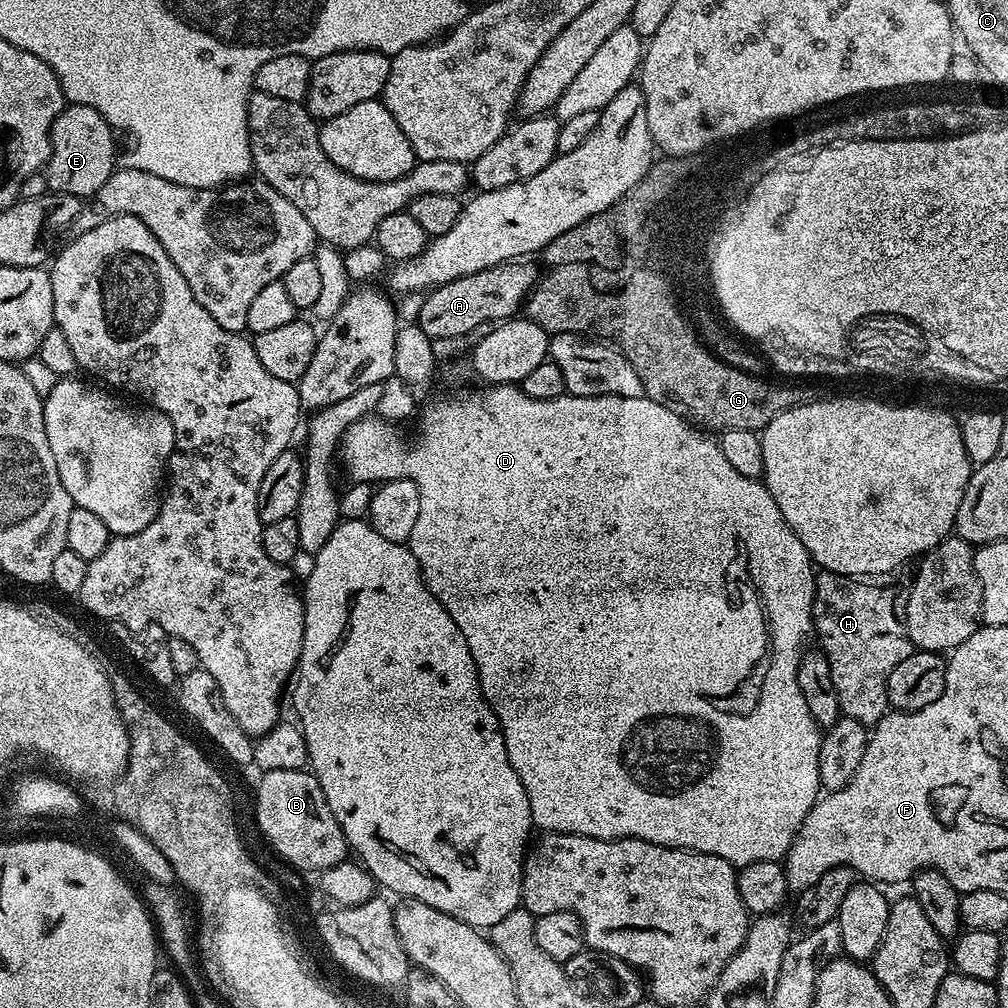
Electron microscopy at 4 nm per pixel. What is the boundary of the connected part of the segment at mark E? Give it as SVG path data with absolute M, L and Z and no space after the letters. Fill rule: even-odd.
M68 104L60 113L52 127L52 153L46 165L48 187L53 193L65 192L71 196L81 198L95 197L96 192L104 185L106 178L110 178L117 167L116 140L112 125L98 114L94 106L82 106L81 104Z

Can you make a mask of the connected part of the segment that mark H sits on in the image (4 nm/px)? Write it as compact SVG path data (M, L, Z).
M821 571L816 577L812 622L814 625L814 636L820 639L820 641L818 641L818 647L821 652L826 654L826 658L828 659L830 678L834 678L834 690L838 690L838 702L840 703L841 713L850 718L854 718L858 722L862 722L865 726L876 725L890 708L888 702L888 679L890 678L890 670L894 670L894 666L898 666L898 662L902 662L902 658L906 658L908 653L913 651L912 644L908 640L908 633L904 630L901 613L898 611L898 600L896 604L895 598L892 597L891 590L883 588L880 582L869 582L864 578L840 576L837 572Z

